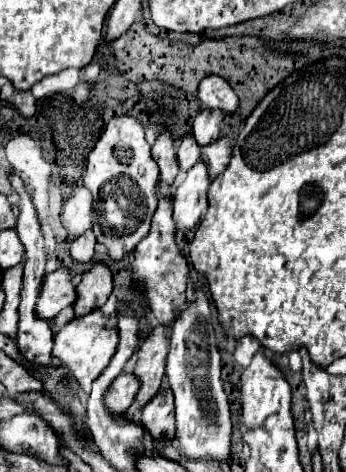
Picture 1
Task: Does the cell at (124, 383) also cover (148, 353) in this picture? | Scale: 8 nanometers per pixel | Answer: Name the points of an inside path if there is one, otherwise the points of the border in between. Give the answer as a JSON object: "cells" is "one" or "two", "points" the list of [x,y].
{"cells":"two","points":[[125,413],[133,405],[134,397],[136,397],[138,389],[140,388],[138,378],[134,375],[133,372]]}

